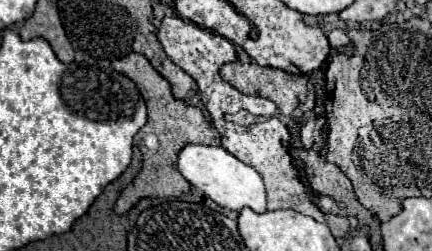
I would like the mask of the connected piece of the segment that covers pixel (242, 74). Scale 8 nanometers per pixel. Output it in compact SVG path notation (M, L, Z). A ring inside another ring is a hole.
M231 62L225 64L221 68L221 78L227 80L231 86L235 86L239 92L243 94L251 94L251 96L261 96L261 98L269 98L277 104L279 112L285 116L291 116L293 110L305 102L307 98L307 78L305 76L295 76L277 68L263 68L257 62Z

